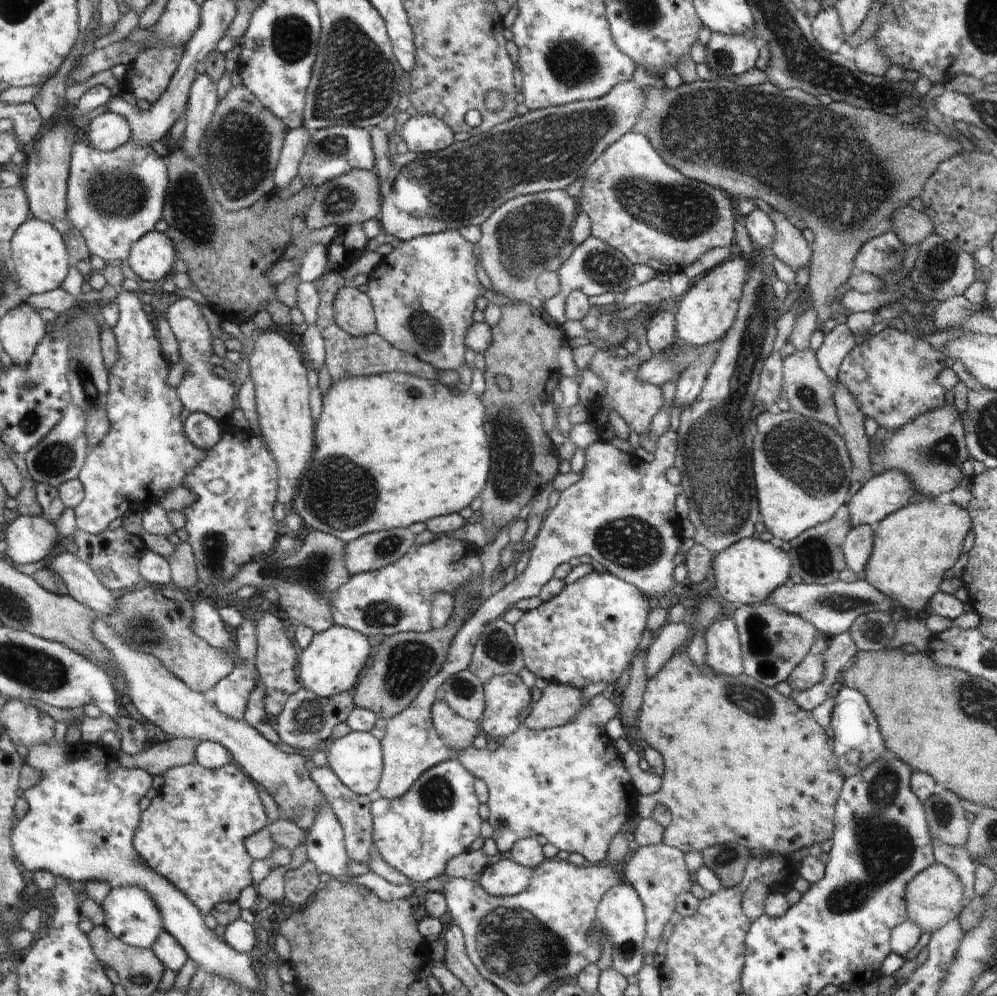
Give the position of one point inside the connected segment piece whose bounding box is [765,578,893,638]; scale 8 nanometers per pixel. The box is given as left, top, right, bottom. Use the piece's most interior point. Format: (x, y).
(832, 608)

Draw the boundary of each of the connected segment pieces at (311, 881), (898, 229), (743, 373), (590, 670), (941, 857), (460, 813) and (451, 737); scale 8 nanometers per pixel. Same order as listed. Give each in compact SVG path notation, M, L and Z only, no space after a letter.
M310 859L306 860L302 866L288 870L284 874L286 900L296 906L305 906L320 889L319 880L320 872Z
M910 205L898 208L892 214L892 223L892 231L895 231L896 236L900 237L900 242L908 248L919 245L934 232L932 222L924 211L915 210Z
M767 255L754 268L752 276L743 287L743 296L739 302L738 318L731 330L723 336L718 358L710 368L702 390L680 414L679 452L676 455L676 468L681 474L682 494L686 496L689 506L689 519L695 526L695 542L705 546L711 553L717 554L726 550L732 543L756 536L763 519L760 512L759 488L756 488L755 471L755 438L756 438L756 395L760 388L760 373L763 364L771 356L772 342L776 338L776 326L772 320L774 312L774 288L766 268L773 268L775 256Z
M593 570L590 574L583 576L581 580L567 584L558 595L550 598L547 602L542 601L542 604L537 608L526 611L522 618L513 625L520 650L523 654L525 667L528 668L536 678L544 678L544 680L547 680L549 683L574 686L574 688L578 688L578 690L583 690L584 686L588 686L590 680L592 680L592 684L594 684L594 682L606 682L606 688L614 686L614 682L618 680L618 676L622 674L622 670L630 664L632 654L634 654L634 650L636 650L636 646L638 646L638 642L640 642L640 636L642 636L642 632L644 632L644 626L646 626L648 608L650 608L650 606L648 606L648 598L644 596L644 592L640 592L639 588L636 588L634 584L630 584L630 582L622 580L608 572L598 573Z
M940 840L935 842L936 862L950 868L963 881L965 889L964 903L975 894L975 870L977 864L966 852L964 846L948 846Z
M445 760L423 772L415 779L414 786L398 800L378 798L371 803L373 818L373 843L386 864L404 874L408 880L422 884L430 878L445 874L450 858L468 850L468 846L480 836L480 814L476 798L474 779L471 772L459 760Z
M435 700L431 716L436 732L456 750L468 748L481 732L476 722L456 714L444 700Z

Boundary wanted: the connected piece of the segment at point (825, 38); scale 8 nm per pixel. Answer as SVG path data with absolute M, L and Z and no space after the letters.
M826 8L816 14L811 19L811 28L816 42L828 52L838 53L840 46L846 40L842 17L835 8Z

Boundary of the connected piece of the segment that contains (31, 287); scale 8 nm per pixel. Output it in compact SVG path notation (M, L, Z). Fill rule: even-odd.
M33 215L20 227L10 242L10 247L12 248L13 267L17 269L21 286L27 288L30 293L46 294L60 289L70 274L70 267L74 264L71 249L68 248L60 229Z

